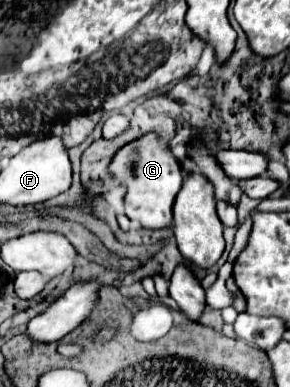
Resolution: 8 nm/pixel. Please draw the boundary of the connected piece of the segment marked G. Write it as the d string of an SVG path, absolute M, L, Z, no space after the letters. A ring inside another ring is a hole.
M147 134L133 144L123 146L109 166L111 174L117 174L125 188L125 214L129 220L137 220L143 228L167 228L173 222L173 202L183 186L183 172L177 158L167 144L155 134Z

